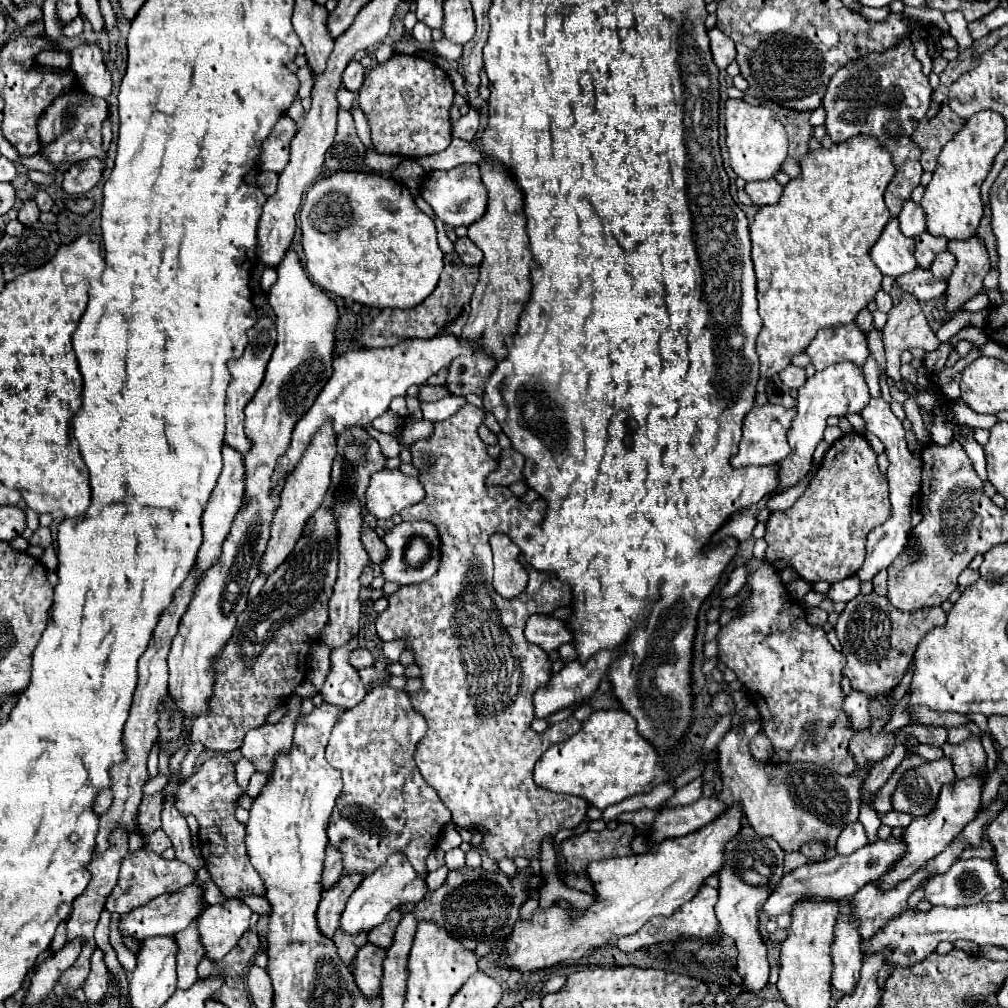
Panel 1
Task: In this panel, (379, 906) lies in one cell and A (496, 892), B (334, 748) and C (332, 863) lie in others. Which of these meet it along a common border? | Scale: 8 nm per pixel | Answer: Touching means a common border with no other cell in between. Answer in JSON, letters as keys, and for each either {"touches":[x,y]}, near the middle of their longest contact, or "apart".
{"A":{"touches":[413,904]},"B":{"touches":[405,857]},"C":"apart"}

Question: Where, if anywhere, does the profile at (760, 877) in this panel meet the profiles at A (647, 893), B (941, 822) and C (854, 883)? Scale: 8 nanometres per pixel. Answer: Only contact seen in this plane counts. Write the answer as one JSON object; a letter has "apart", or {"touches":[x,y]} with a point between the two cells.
{"A":{"touches":[725,846]},"B":"apart","C":{"touches":[771,892]}}

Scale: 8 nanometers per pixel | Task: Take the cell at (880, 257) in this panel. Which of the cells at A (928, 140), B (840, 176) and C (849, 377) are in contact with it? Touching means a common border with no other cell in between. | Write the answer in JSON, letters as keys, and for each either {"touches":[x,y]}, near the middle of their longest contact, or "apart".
{"A":"apart","B":{"touches":[872,247]},"C":"apart"}

